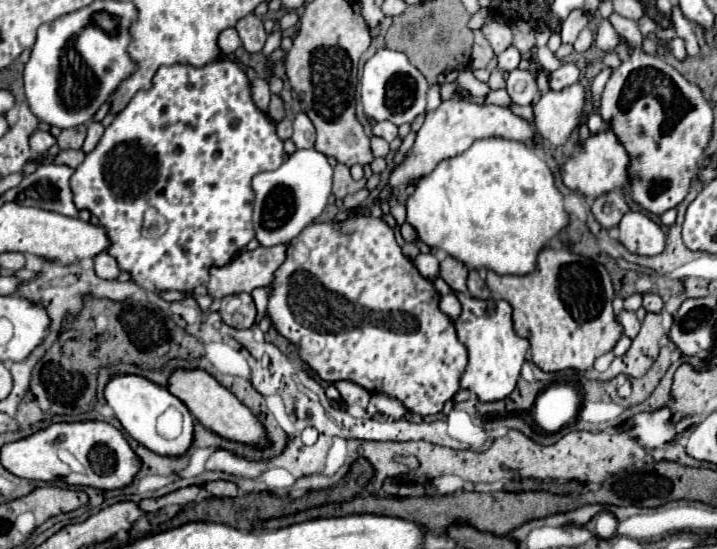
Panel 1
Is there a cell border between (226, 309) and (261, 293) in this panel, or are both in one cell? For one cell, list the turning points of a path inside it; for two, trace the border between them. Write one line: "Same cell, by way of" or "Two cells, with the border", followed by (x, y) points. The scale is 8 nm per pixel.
Two cells, with the border (250, 293), (253, 297), (253, 300), (257, 308), (257, 316), (255, 320), (256, 326)

